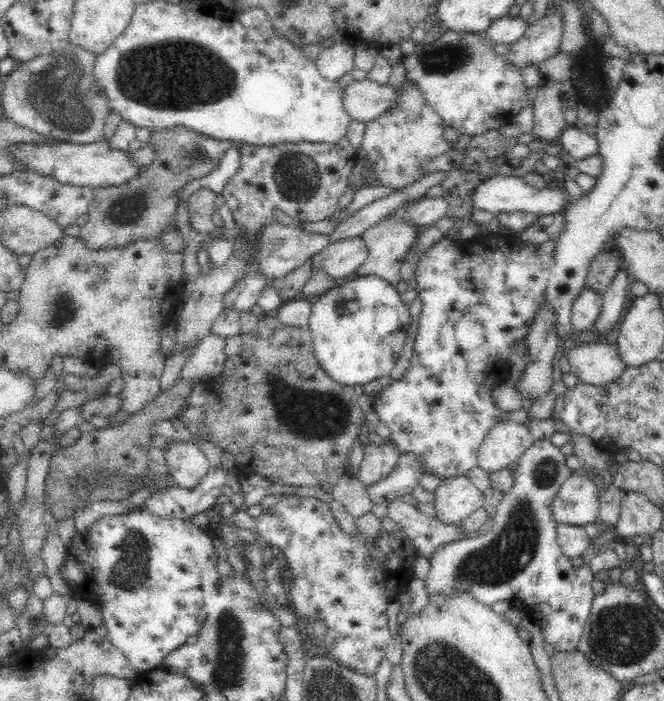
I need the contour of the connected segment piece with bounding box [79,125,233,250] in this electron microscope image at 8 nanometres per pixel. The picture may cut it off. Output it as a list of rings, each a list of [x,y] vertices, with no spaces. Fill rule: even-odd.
[[[180,125],[153,131],[148,143],[154,145],[156,160],[140,177],[120,186],[94,189],[94,200],[87,212],[89,220],[79,233],[90,250],[118,248],[130,242],[154,239],[157,232],[174,219],[178,202],[172,199],[174,191],[190,180],[210,174],[233,147],[231,140],[218,140]]]

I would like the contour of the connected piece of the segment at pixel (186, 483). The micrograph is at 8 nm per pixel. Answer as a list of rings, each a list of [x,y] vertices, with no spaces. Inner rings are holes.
[[[182,441],[170,443],[169,448],[164,451],[164,456],[175,484],[191,489],[208,474],[210,466],[208,457],[200,450],[199,444]]]

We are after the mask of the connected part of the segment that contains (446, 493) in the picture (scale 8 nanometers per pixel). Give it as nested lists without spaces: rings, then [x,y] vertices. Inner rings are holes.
[[[464,475],[446,477],[433,490],[436,520],[442,524],[458,524],[481,510],[484,496]]]

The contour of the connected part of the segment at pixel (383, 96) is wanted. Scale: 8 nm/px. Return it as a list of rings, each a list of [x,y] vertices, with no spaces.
[[[353,79],[342,89],[344,110],[360,122],[367,123],[380,116],[397,99],[397,91],[368,79]]]

